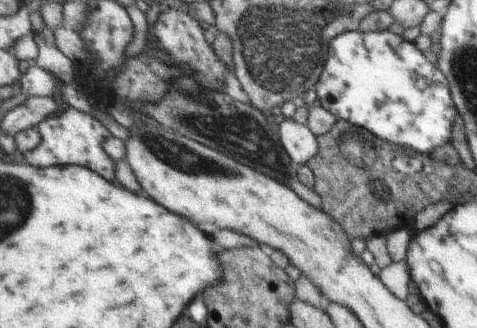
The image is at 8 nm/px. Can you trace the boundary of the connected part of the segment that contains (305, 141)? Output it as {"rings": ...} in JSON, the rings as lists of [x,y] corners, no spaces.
{"rings":[[[285,119],[277,128],[280,143],[290,160],[298,166],[307,164],[319,150],[317,137],[307,125],[298,124],[293,119]]]}

